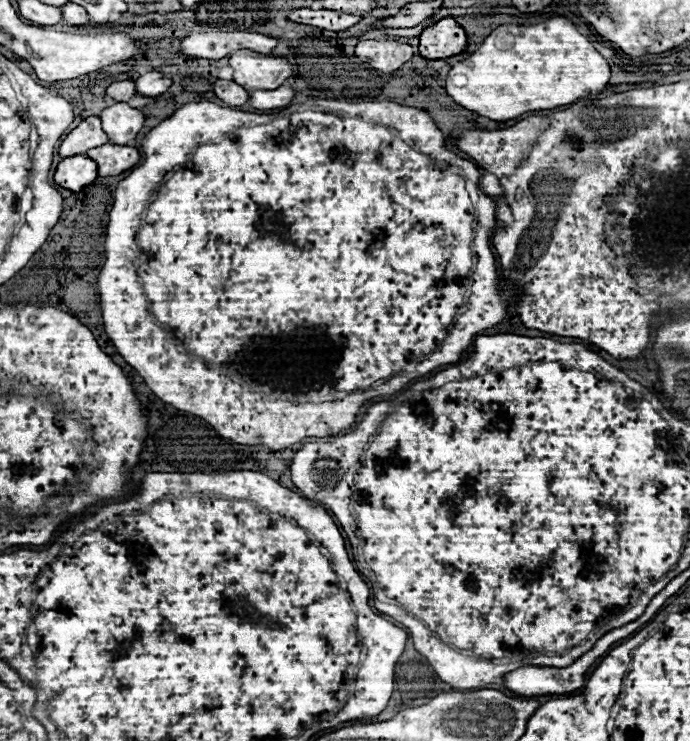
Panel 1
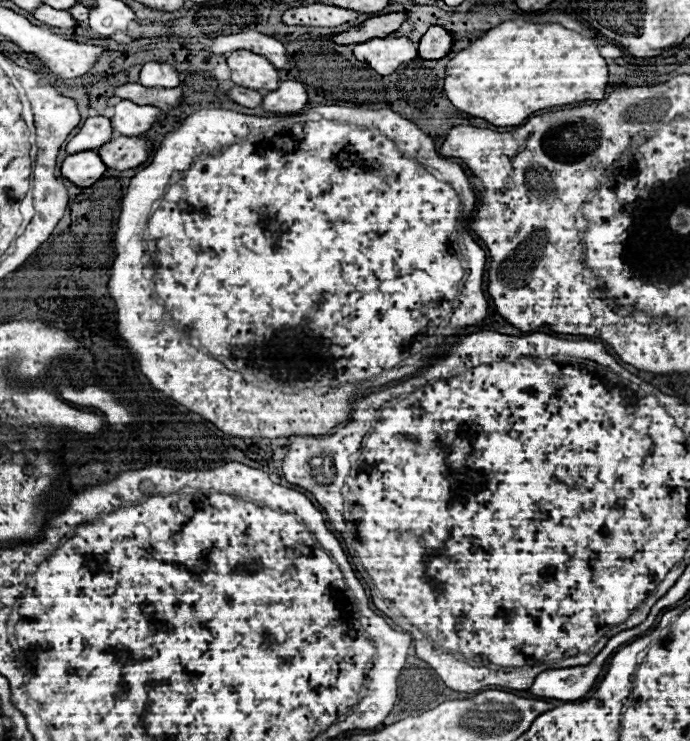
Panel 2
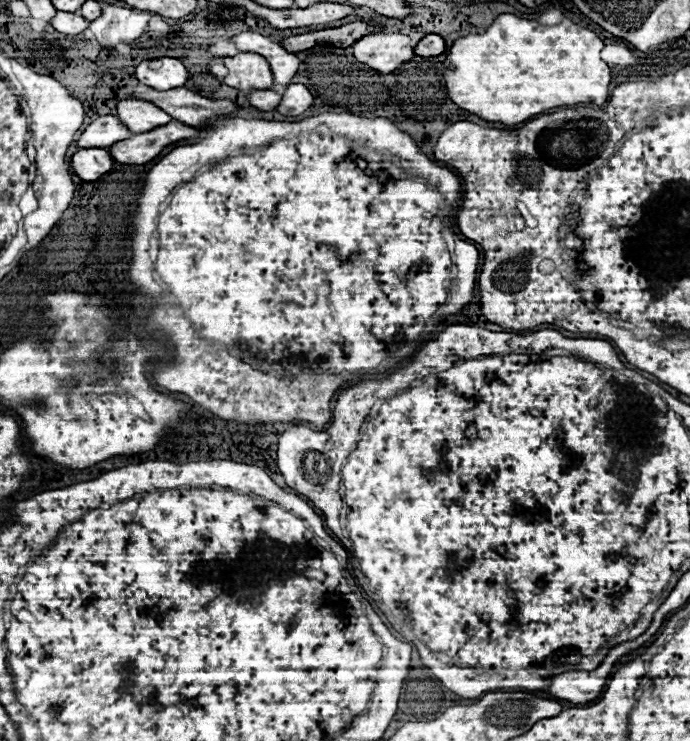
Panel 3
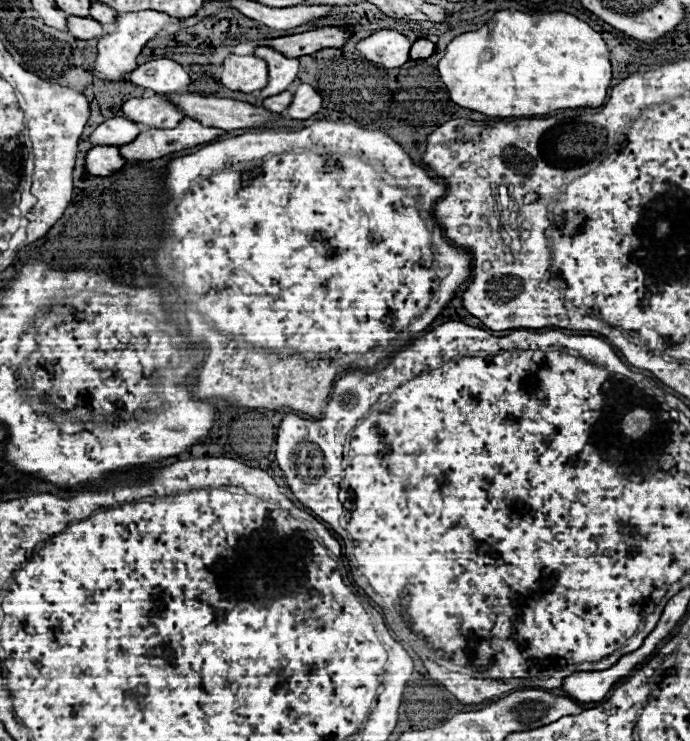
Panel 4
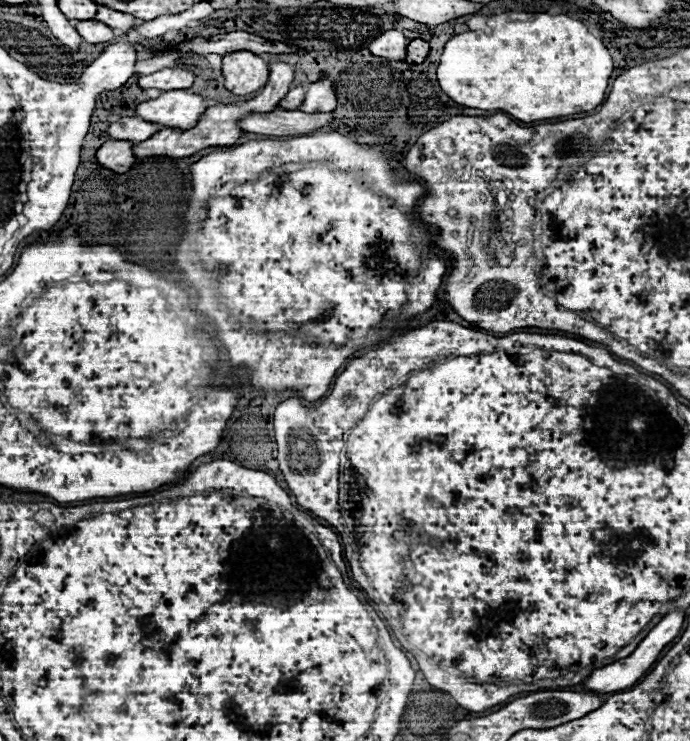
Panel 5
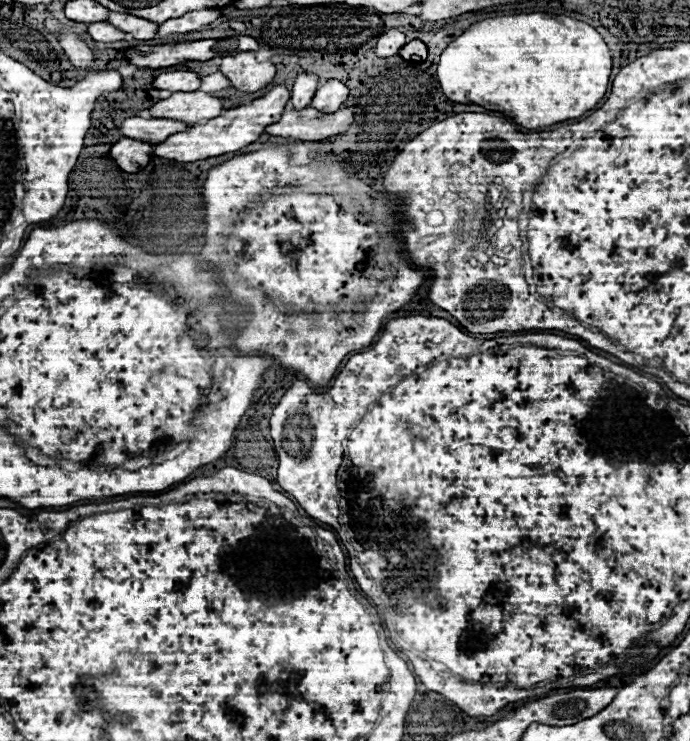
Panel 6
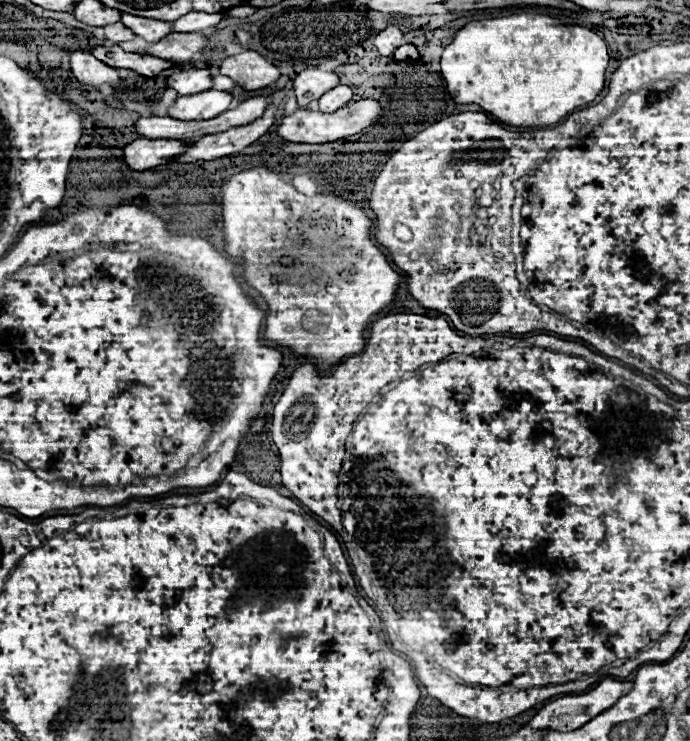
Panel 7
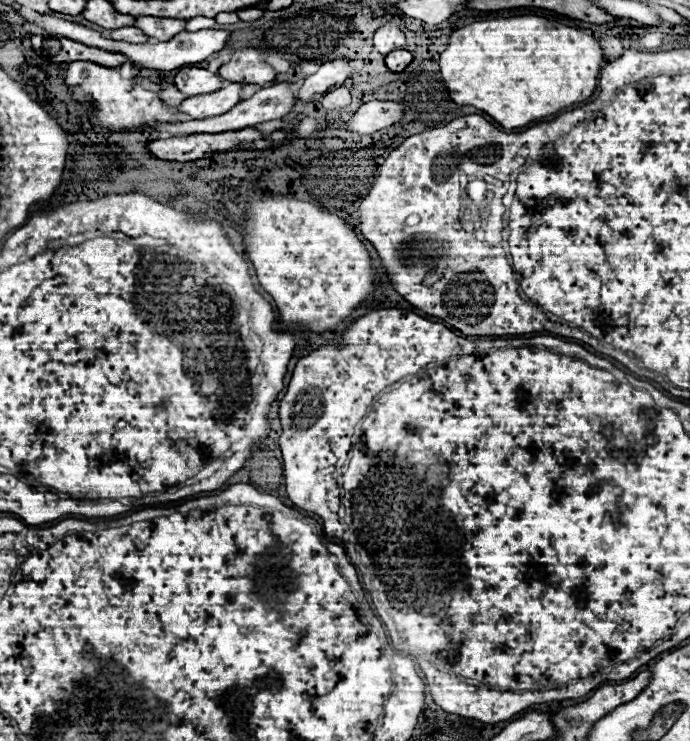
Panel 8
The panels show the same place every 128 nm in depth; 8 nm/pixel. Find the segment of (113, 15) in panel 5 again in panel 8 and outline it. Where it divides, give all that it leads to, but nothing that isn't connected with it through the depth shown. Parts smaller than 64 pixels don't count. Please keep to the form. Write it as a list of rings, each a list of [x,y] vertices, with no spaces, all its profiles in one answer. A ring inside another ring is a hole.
[[[138,16],[134,18],[134,26],[140,28],[148,38],[156,40],[170,40],[170,36],[184,30],[182,20],[176,18],[156,18],[156,16]]]

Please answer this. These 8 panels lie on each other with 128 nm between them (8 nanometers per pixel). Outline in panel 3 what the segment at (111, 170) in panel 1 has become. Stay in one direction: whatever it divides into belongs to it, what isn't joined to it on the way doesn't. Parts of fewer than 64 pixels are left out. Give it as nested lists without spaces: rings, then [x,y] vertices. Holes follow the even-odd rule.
[[[178,120],[162,128],[154,128],[144,134],[132,134],[126,140],[120,140],[108,148],[110,156],[118,164],[146,164],[156,158],[164,146],[176,144],[186,138],[196,138],[198,130],[190,128]]]

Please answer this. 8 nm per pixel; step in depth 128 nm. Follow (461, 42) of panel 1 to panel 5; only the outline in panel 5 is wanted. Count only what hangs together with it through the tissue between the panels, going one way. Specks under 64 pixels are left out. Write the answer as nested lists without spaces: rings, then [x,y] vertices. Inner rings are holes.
[[[412,40],[412,42],[408,44],[406,62],[410,62],[410,64],[420,64],[420,62],[424,62],[424,58],[428,56],[428,52],[430,52],[428,42],[424,42],[424,40]]]

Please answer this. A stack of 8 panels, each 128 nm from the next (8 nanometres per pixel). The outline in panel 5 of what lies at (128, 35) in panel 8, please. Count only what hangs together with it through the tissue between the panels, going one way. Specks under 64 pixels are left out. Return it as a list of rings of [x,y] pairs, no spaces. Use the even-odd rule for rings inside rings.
[[[78,20],[76,30],[82,36],[82,40],[86,40],[90,44],[102,44],[102,42],[110,42],[114,38],[114,30],[98,20]]]

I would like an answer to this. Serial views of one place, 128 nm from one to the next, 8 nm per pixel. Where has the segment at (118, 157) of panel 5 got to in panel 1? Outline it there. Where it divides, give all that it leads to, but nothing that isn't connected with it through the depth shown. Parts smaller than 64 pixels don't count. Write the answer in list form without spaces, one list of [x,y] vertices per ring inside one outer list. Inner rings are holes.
[[[88,156],[64,158],[54,174],[54,182],[70,192],[78,192],[96,180],[96,164]]]

